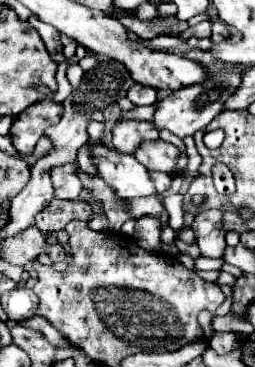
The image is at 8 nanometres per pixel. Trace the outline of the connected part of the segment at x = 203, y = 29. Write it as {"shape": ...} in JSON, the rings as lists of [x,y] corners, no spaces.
{"shape":[[[204,20],[204,22],[196,24],[194,28],[188,28],[186,32],[182,32],[182,38],[184,40],[186,38],[192,38],[192,36],[196,36],[196,38],[210,38],[210,22]]]}

